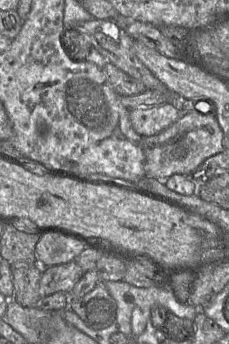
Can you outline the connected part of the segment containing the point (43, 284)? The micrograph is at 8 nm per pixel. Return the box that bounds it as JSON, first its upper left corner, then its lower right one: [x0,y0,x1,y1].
[39,260,83,298]

